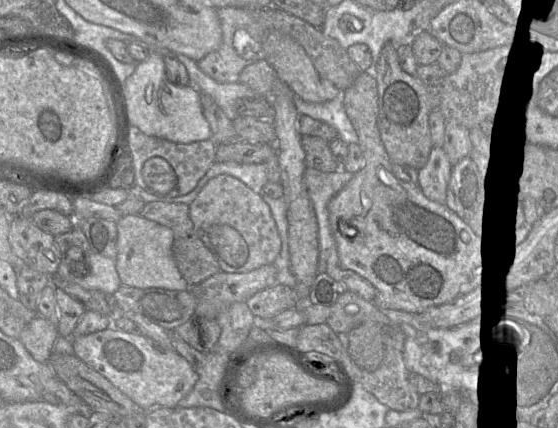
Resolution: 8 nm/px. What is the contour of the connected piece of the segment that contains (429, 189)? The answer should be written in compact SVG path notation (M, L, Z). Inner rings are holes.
M433 146L428 162L418 170L418 186L428 199L446 205L451 168L443 147Z

